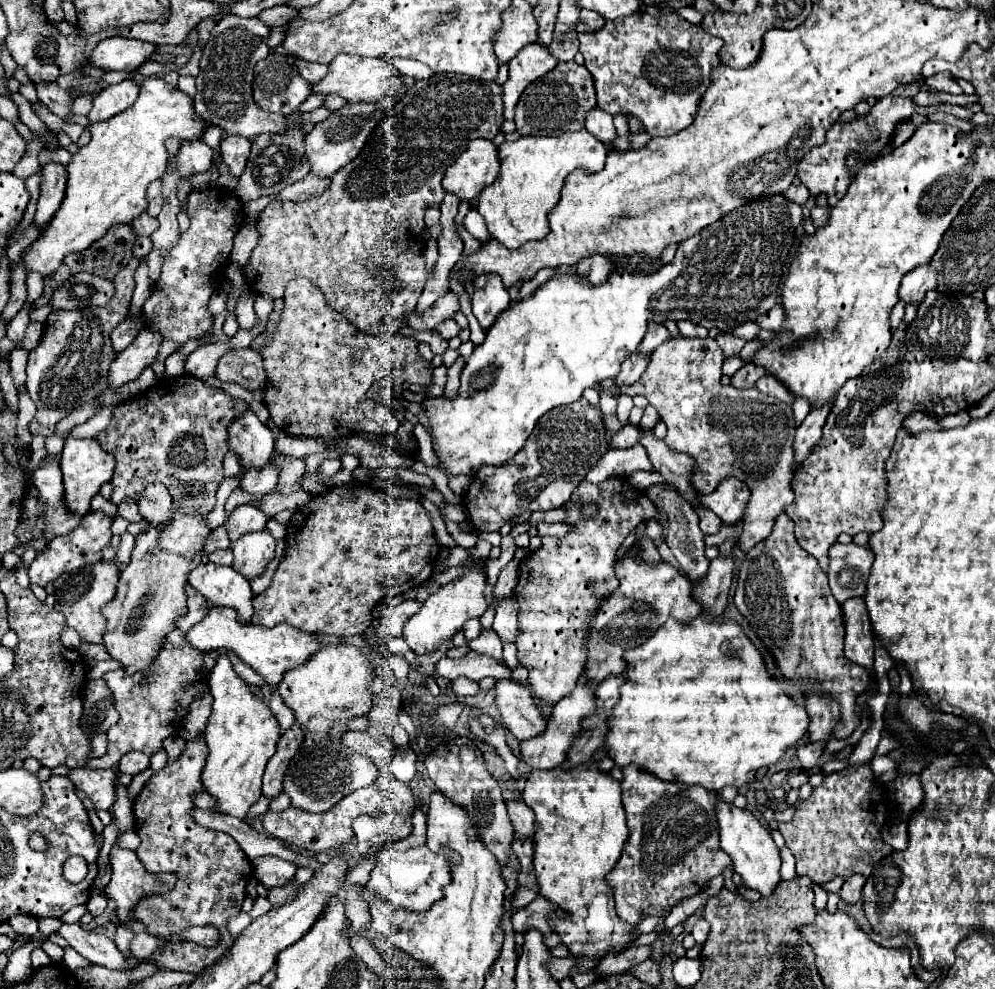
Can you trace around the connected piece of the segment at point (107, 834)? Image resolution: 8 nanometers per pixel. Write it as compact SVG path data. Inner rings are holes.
M113 805L109 808L108 812L111 815L112 822L103 830L103 845L101 846L101 857L99 857L99 873L103 873L103 869L105 869L105 861L107 861L107 855L109 855L113 844L117 840L117 824L113 814Z

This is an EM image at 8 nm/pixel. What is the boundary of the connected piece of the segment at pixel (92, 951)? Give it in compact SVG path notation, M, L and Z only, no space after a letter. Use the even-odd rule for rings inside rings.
M63 923L57 933L65 937L69 945L93 965L101 965L101 967L117 969L117 971L127 971L139 965L135 963L135 959L127 959L117 949L117 945L111 939L107 939L103 933L85 931L79 923L73 923L73 925Z

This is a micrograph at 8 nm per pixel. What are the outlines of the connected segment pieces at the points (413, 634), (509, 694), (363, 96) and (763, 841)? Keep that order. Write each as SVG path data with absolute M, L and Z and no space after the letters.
M471 569L463 573L459 579L449 581L447 585L441 585L439 593L429 595L427 601L421 605L421 609L407 621L407 629L403 633L403 639L415 651L417 655L431 653L435 645L449 641L457 629L463 627L465 621L473 617L481 617L487 611L487 597L485 597L485 585L487 575L481 569Z
M513 679L497 681L493 689L497 693L497 707L501 711L503 723L519 741L527 741L545 733L547 721L535 707L529 689L515 683Z
M337 55L329 63L327 77L321 79L321 83L311 85L311 93L317 95L339 95L347 103L361 103L361 101L379 101L387 91L391 89L401 89L401 77L397 71L383 59L383 57L353 57L353 55Z
M717 799L717 819L719 819L721 849L731 857L733 871L741 877L747 889L755 889L761 893L761 897L769 897L781 881L781 875L779 875L781 857L769 831L753 817L751 811L737 809L735 805L723 803L721 799Z

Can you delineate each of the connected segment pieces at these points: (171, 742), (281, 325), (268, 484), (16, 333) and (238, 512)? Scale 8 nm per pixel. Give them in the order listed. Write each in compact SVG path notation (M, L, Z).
M168 737L163 741L163 748L169 758L177 759L185 748L185 742L180 737Z
M293 279L285 287L281 319L275 327L273 337L259 349L263 357L263 367L267 373L267 389L263 403L267 405L273 423L293 437L321 437L327 443L335 439L349 437L351 433L371 433L371 435L393 435L399 429L397 417L387 411L387 407L367 397L367 389L385 377L397 377L407 383L427 385L431 381L433 369L429 363L417 355L417 343L413 337L383 333L383 335L365 335L359 329L351 327L347 319L335 315L323 299L319 287L309 279Z
M267 463L261 471L245 471L239 487L251 493L253 497L263 497L277 487L277 479L279 479L279 469L273 463Z
M25 305L25 307L21 309L21 313L7 325L5 337L9 337L11 341L21 341L21 339L23 339L25 327L27 327L27 323L29 323L29 309L31 309L31 305Z
M241 505L237 507L225 521L225 529L229 535L229 541L237 541L243 533L263 531L267 523L267 517L255 507L255 505Z

